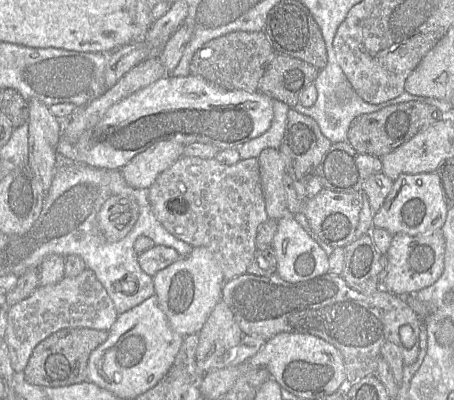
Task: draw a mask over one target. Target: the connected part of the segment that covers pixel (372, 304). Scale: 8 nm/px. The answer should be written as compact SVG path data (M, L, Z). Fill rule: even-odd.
M246 272L224 283L221 300L228 305L245 335L259 336L267 341L281 332L303 333L329 342L343 356L347 384L353 384L368 375L375 375L378 360L382 358L381 347L387 341L400 347L404 365L413 364L419 354L418 335L423 328L423 320L407 305L404 297L383 288L369 295L360 293L350 288L341 275L325 273L305 281L288 282L276 273L257 276ZM403 325L409 325L414 331L415 344L409 349L402 345L399 336L399 329Z

